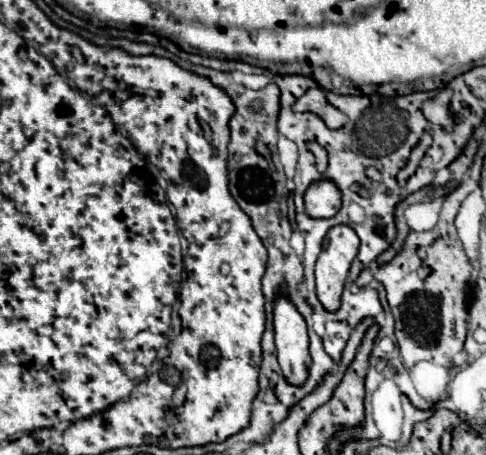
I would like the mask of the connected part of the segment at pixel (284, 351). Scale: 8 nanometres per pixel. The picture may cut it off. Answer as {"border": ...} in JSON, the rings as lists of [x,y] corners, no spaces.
{"border":[[[280,296],[274,304],[274,332],[278,364],[288,384],[302,386],[308,380],[310,352],[308,352],[308,332],[306,322],[300,312]]]}

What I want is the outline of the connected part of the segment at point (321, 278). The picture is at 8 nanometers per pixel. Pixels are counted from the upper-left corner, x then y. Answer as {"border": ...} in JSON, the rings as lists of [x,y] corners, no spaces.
{"border":[[[350,226],[332,228],[316,260],[316,296],[324,310],[336,312],[340,308],[340,296],[350,270],[352,260],[358,254],[360,240]]]}

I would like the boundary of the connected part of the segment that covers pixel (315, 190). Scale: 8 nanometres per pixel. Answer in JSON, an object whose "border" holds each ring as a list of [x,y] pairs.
{"border":[[[316,182],[304,194],[306,214],[310,218],[332,218],[340,210],[340,190],[334,182]]]}

